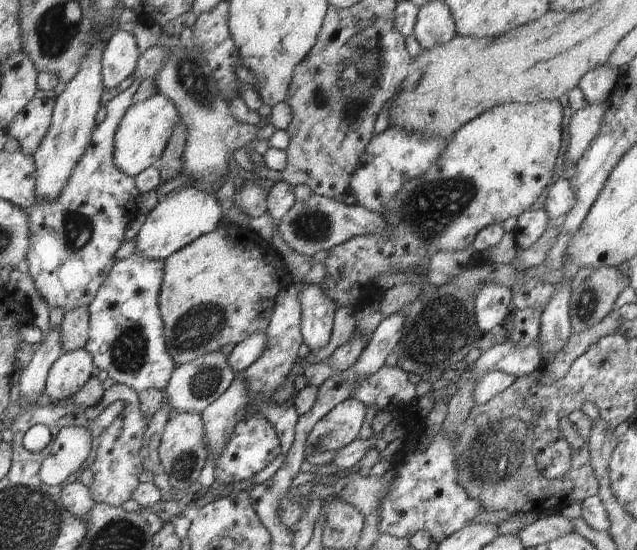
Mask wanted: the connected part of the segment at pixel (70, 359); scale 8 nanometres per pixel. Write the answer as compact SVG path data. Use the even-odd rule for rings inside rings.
M86 349L64 353L49 371L45 392L53 401L72 399L93 377L93 357Z

